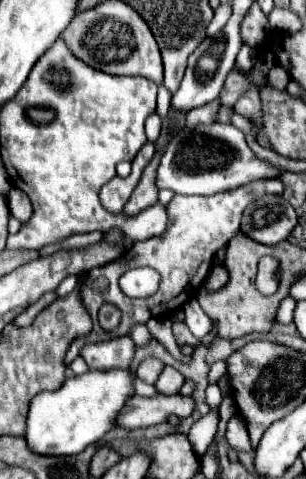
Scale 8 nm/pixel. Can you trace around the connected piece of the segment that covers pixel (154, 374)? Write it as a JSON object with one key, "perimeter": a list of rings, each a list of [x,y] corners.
{"perimeter":[[[146,358],[146,360],[138,366],[136,374],[138,374],[138,378],[144,380],[146,384],[154,384],[154,382],[158,380],[158,376],[160,376],[162,370],[164,370],[164,362],[162,362],[162,360]]]}

